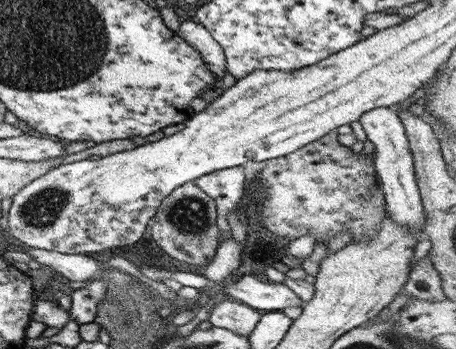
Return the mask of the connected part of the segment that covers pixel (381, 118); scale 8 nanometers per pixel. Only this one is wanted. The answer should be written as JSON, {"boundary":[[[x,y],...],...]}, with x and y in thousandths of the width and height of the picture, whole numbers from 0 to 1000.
{"boundary":[[[825,307],[816,318],[794,324],[787,347],[800,381],[800,398],[820,410],[820,484],[825,484],[829,521],[842,547],[849,587],[844,602],[877,648],[890,648],[899,659],[925,653],[932,602],[914,533],[897,398],[877,332],[860,309]]]}

